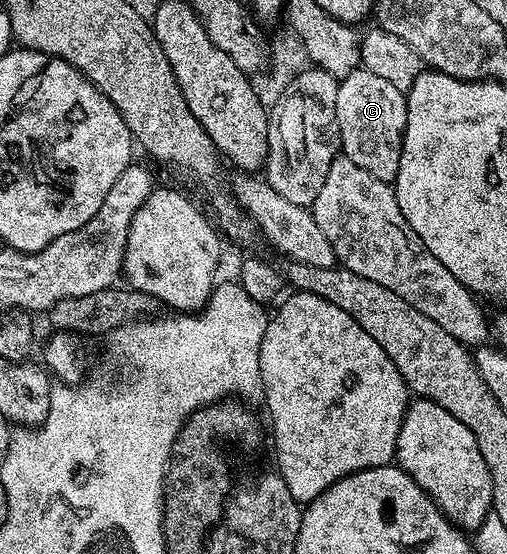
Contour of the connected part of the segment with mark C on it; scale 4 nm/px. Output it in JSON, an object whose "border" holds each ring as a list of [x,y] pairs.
{"border":[[[363,66],[355,68],[349,76],[343,77],[338,83],[338,102],[336,117],[340,131],[340,150],[343,156],[350,158],[362,170],[374,174],[382,182],[392,184],[398,174],[398,162],[402,158],[402,138],[406,130],[406,106],[408,101],[405,93],[398,90],[391,82],[378,78],[378,74],[370,74]]]}

